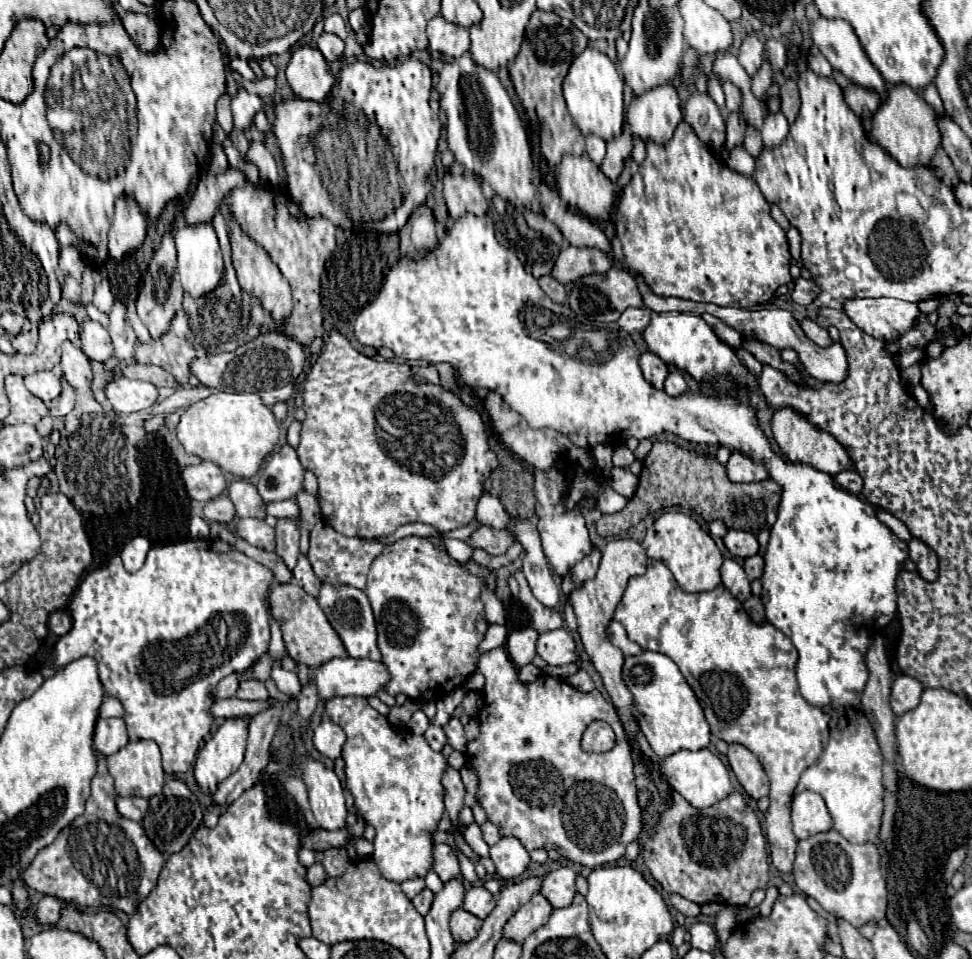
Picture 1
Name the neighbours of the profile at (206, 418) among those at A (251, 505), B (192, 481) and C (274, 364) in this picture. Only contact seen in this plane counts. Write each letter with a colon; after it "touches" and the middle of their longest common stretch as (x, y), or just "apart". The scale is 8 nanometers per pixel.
A: touches (241, 478)
B: touches (215, 464)
C: touches (245, 391)

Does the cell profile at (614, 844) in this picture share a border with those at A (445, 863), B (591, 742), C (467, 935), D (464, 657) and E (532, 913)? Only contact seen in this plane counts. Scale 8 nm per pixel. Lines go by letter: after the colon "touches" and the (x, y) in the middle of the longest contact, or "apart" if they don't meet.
A: apart
B: touches (598, 752)
C: apart
D: touches (477, 661)
E: apart

